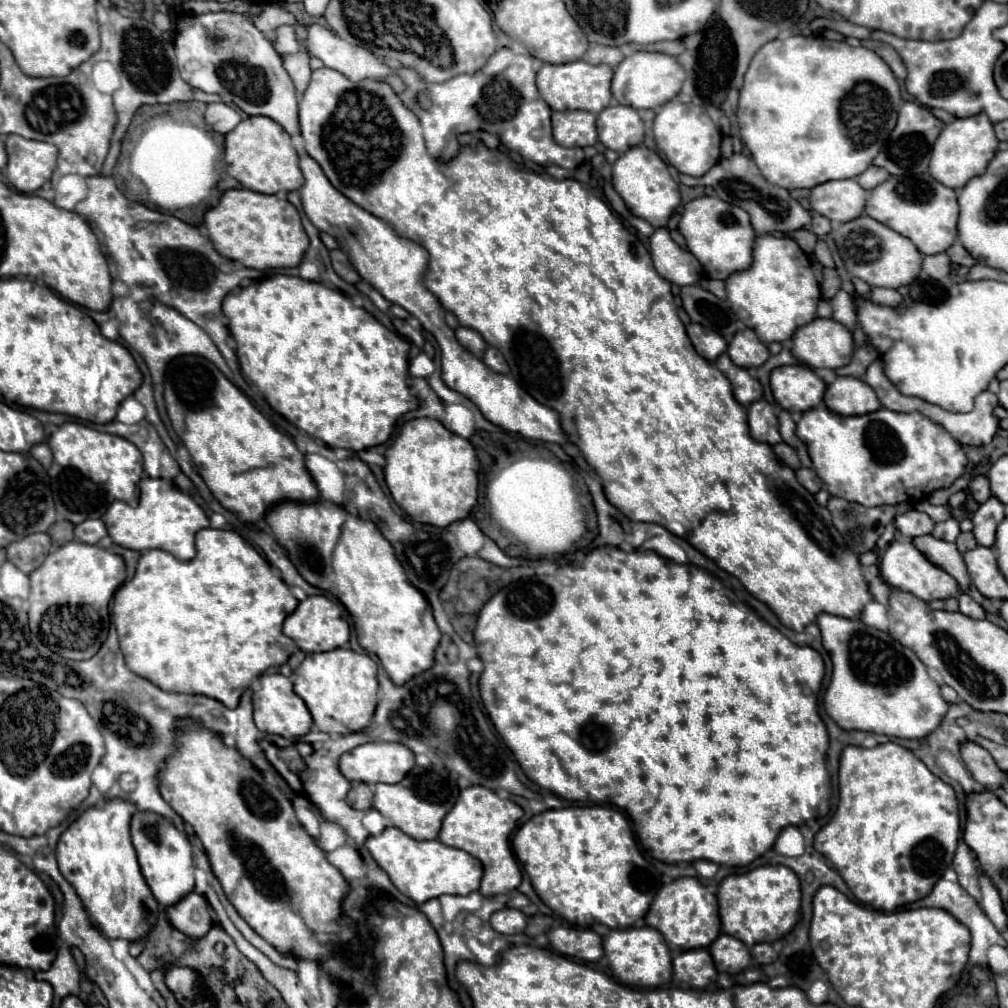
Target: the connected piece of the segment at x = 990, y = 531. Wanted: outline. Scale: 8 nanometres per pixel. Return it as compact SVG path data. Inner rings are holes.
M990 498L988 502L980 504L972 516L974 522L974 536L980 546L994 546L996 542L996 528L1004 520L1004 504L998 498Z

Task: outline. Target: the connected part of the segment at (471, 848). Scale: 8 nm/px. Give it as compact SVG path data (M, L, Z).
M468 786L460 792L458 802L454 808L446 814L442 822L442 830L438 840L446 846L460 848L474 858L478 858L484 866L484 878L480 884L480 892L484 896L496 896L506 894L520 886L522 874L518 868L518 862L510 850L510 836L522 818L522 808L514 804L512 800L502 800L494 790L486 786Z

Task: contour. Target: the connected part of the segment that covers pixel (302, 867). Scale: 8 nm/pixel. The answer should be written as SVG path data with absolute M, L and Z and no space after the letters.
M180 718L174 722L174 736L176 752L166 758L164 768L158 772L160 794L174 812L194 828L194 834L200 838L208 854L212 872L220 880L226 898L230 898L238 914L266 942L294 958L320 960L326 954L326 944L320 940L320 934L328 934L328 942L348 940L358 944L354 924L340 918L340 902L348 892L348 882L340 870L326 860L326 854L316 846L314 838L310 838L300 826L292 802L280 794L276 786L262 780L260 772L246 764L244 756L236 748L228 748L222 738L202 722L194 718Z

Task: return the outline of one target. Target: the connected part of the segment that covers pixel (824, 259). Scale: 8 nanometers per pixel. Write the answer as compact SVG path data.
M818 240L816 248L814 248L814 258L816 258L822 266L826 266L826 268L834 268L832 254L830 254L830 250L828 250L828 246L826 246L824 240Z

